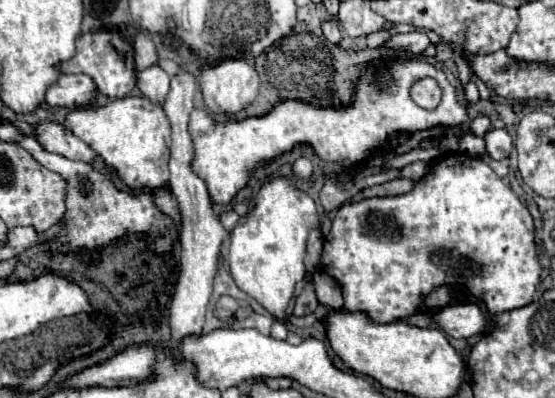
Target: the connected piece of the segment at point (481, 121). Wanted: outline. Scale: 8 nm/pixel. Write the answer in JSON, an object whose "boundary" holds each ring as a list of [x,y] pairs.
{"boundary":[[[478,115],[478,117],[472,121],[472,125],[470,125],[470,131],[472,131],[474,135],[484,135],[488,129],[490,129],[490,117],[488,117],[488,115]]]}

